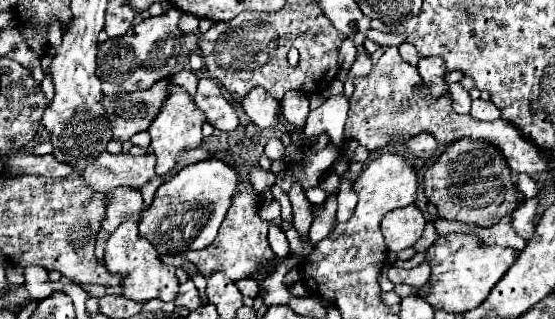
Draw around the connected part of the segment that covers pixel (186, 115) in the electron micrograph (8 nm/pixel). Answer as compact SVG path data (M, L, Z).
M168 84L168 94L162 102L162 108L148 128L148 134L150 134L150 140L152 140L150 152L154 152L156 158L158 158L156 174L166 174L168 170L172 170L172 166L176 162L176 154L180 150L196 148L196 146L202 144L202 124L204 122L206 122L204 112L192 102L188 92L178 84Z

